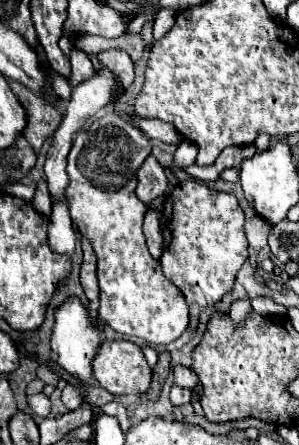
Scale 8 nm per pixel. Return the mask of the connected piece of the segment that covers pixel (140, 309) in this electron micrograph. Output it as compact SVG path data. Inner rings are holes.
M116 113L98 119L98 127L76 133L68 155L70 185L66 197L74 225L94 245L98 257L100 317L118 333L136 335L154 347L176 341L188 327L188 305L176 285L160 269L160 261L148 253L142 233L146 205L134 195L136 171L150 155L150 141L142 131Z

